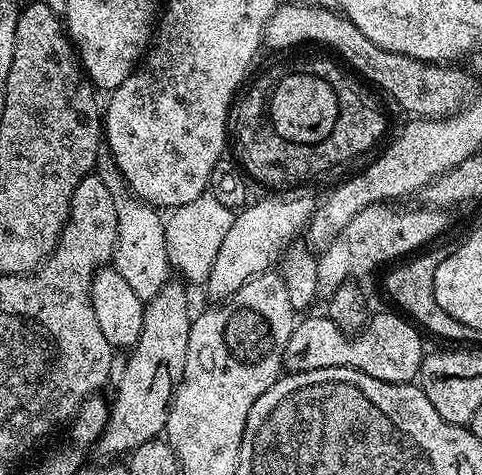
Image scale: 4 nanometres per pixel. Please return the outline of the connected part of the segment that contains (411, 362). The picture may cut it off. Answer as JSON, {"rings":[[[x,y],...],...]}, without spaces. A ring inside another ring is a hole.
{"rings":[[[309,314],[304,317],[309,317],[309,319],[304,319],[301,323],[299,320],[293,326],[290,341],[286,341],[283,370],[288,373],[295,373],[298,371],[313,371],[314,369],[343,369],[349,367],[355,371],[366,373],[378,381],[412,383],[420,374],[420,366],[426,354],[426,346],[424,347],[423,341],[420,340],[421,332],[403,314],[395,314],[373,314],[362,330],[355,333],[338,329],[338,325],[334,325],[334,321],[323,314],[320,314],[321,316]]]}

